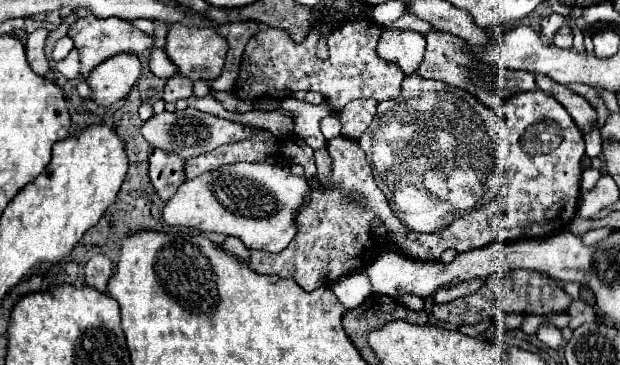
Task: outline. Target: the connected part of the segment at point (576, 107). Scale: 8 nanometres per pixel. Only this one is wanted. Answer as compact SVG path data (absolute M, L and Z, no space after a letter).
M542 73L536 75L536 85L538 89L550 93L558 103L566 107L566 111L572 115L572 119L576 121L578 129L584 135L596 127L596 111L582 95L570 91L566 85L556 85L556 81L552 81L550 77L544 77Z

